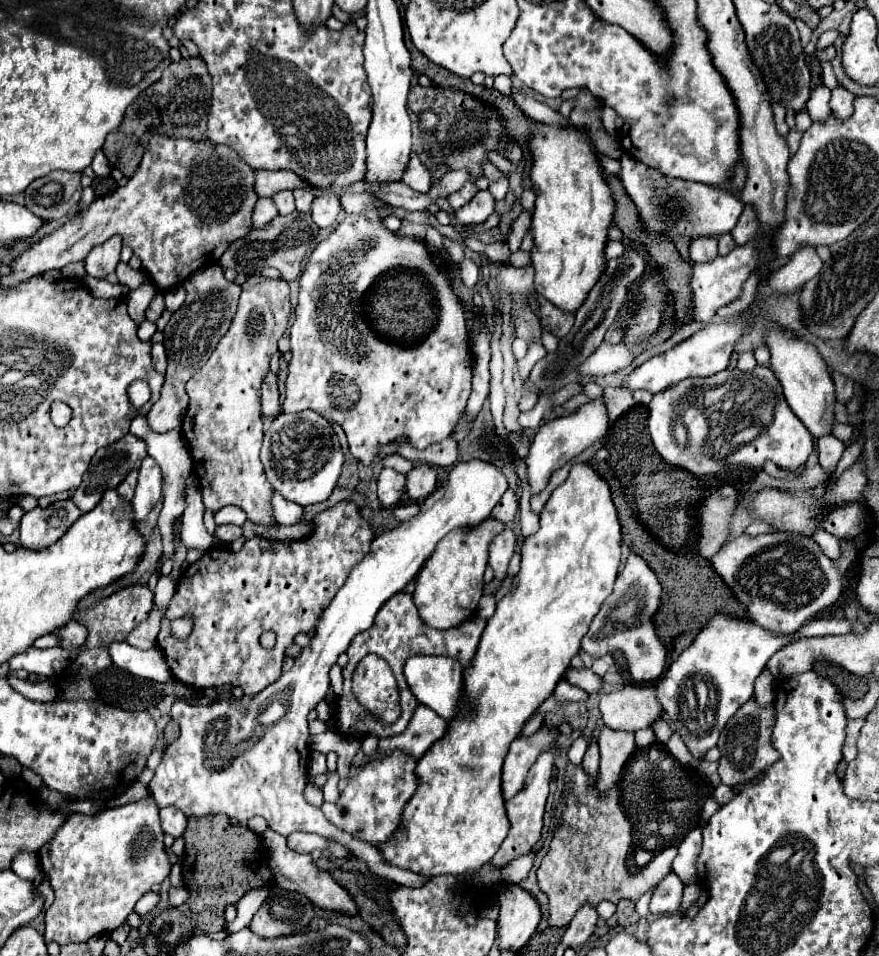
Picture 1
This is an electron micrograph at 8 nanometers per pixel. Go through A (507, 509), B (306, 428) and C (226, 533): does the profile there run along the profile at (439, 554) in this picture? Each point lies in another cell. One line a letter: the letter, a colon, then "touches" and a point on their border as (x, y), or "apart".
A: touches (498, 520)
B: apart
C: apart

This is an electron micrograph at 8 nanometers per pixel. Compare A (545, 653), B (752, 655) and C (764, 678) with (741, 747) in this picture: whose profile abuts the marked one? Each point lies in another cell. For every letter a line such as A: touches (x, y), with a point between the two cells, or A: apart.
A: apart
B: touches (729, 718)
C: touches (760, 704)

